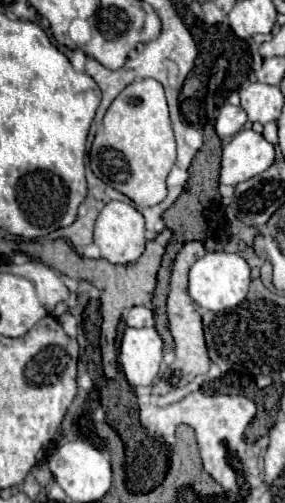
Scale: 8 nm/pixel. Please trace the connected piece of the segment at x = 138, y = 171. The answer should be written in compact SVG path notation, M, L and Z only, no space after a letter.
M135 80L113 100L103 118L103 132L93 140L89 160L97 178L129 196L137 206L155 206L165 200L165 180L175 164L175 138L165 92L157 80Z

